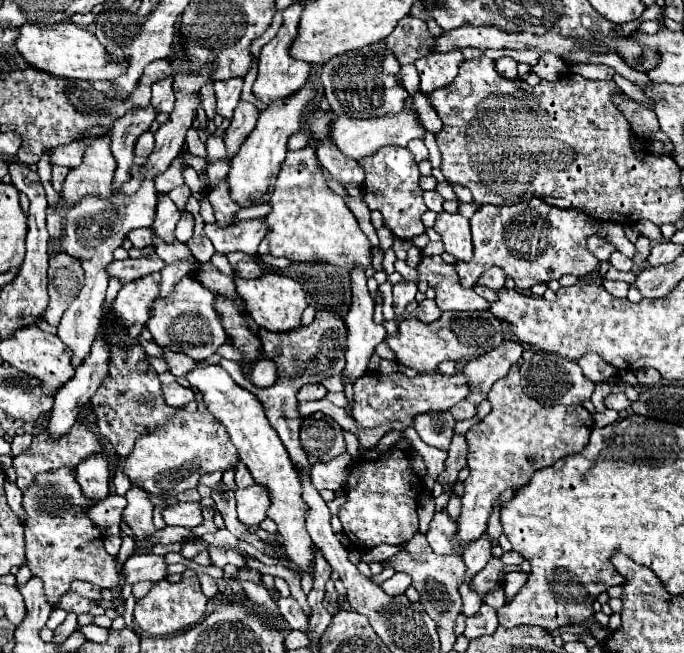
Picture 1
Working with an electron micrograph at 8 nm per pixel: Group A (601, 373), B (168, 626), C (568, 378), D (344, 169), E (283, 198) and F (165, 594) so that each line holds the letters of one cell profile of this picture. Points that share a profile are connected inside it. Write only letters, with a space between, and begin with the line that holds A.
A
B F
C
D
E

